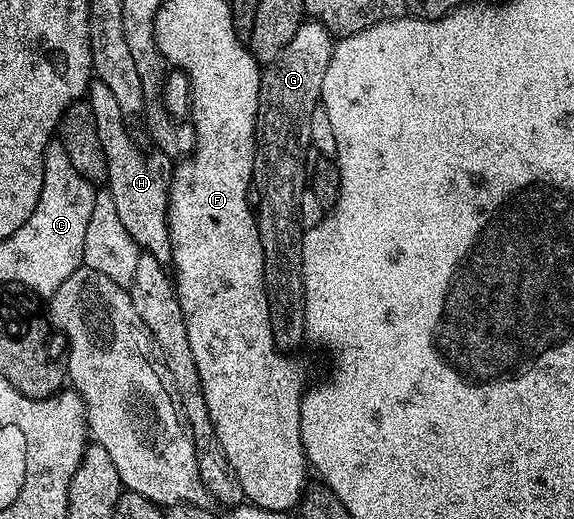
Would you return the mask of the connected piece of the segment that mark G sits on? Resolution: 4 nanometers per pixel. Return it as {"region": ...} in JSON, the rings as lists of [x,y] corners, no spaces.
{"region":[[[315,22],[300,25],[298,34],[290,38],[286,50],[273,64],[263,69],[260,77],[260,93],[258,94],[258,114],[256,115],[256,153],[254,154],[254,170],[252,178],[255,191],[260,191],[260,205],[255,205],[256,225],[262,238],[262,254],[264,255],[264,289],[268,295],[272,333],[276,339],[277,349],[296,348],[305,343],[304,319],[304,275],[302,274],[302,238],[305,227],[300,223],[300,195],[306,191],[306,181],[310,176],[310,159],[308,152],[312,148],[310,138],[310,114],[314,114],[314,106],[319,101],[322,90],[322,78],[326,78],[326,66],[330,66],[330,58],[334,47],[332,33]]]}

